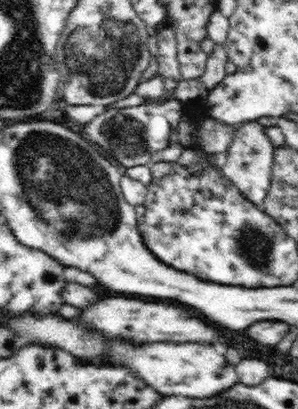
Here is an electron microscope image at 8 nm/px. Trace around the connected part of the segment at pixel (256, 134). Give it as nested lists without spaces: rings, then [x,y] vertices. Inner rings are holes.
[[[250,121],[236,126],[233,142],[229,144],[225,153],[226,163],[221,170],[233,182],[233,185],[245,195],[245,198],[253,204],[261,206],[272,186],[272,167],[274,166],[276,147],[265,133],[266,127],[259,122]]]

